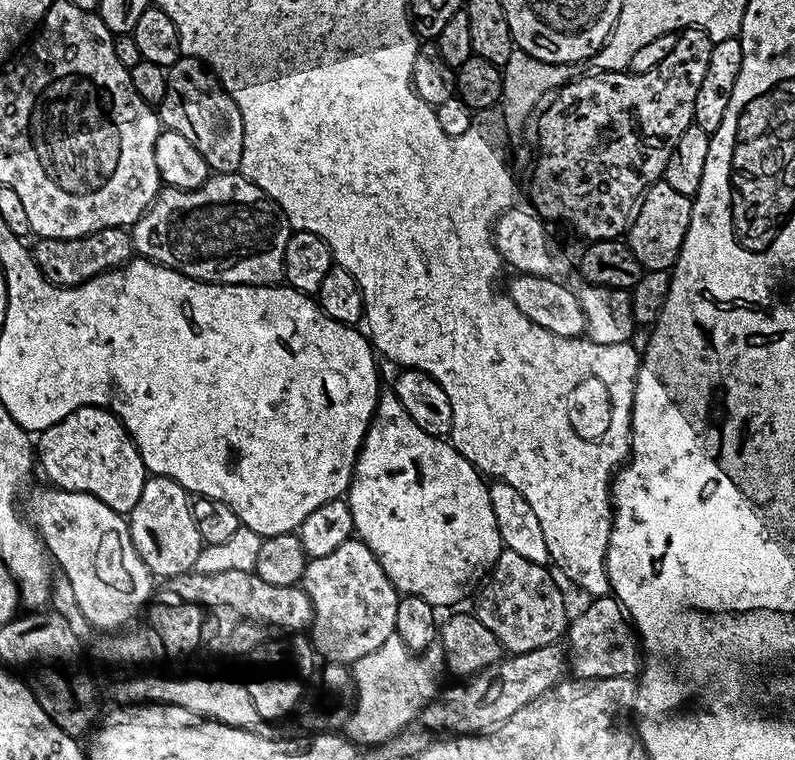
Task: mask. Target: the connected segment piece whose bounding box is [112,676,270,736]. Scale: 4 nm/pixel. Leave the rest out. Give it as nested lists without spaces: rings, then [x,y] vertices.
[[[132,676],[129,680],[120,680],[112,696],[117,705],[125,704],[177,704],[190,714],[208,716],[211,720],[222,722],[226,726],[245,728],[263,736],[269,735],[270,724],[258,714],[245,685],[236,680],[227,680],[224,676],[188,676],[185,680],[147,680],[144,676]]]

